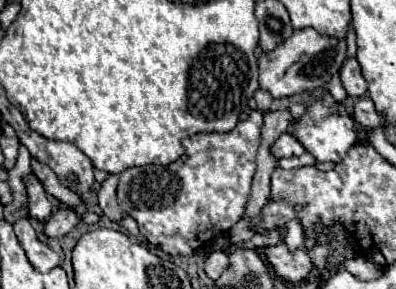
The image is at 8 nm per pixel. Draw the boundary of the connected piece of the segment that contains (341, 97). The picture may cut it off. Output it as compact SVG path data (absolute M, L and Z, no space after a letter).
M339 73L335 74L332 77L332 79L330 81L329 92L335 101L344 102L347 99L348 94L345 91L345 89L343 88L340 79L338 79L338 78L340 78Z

